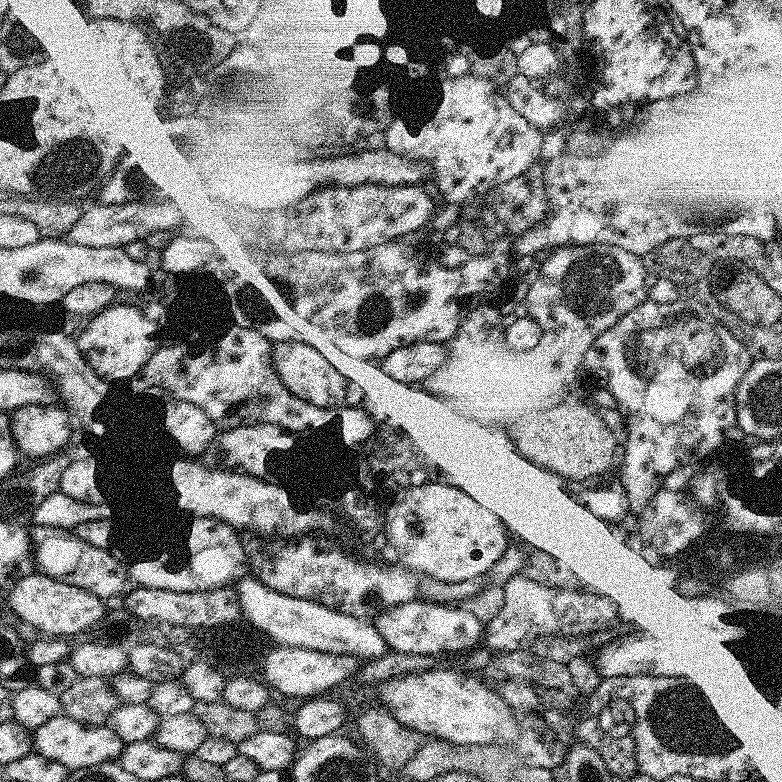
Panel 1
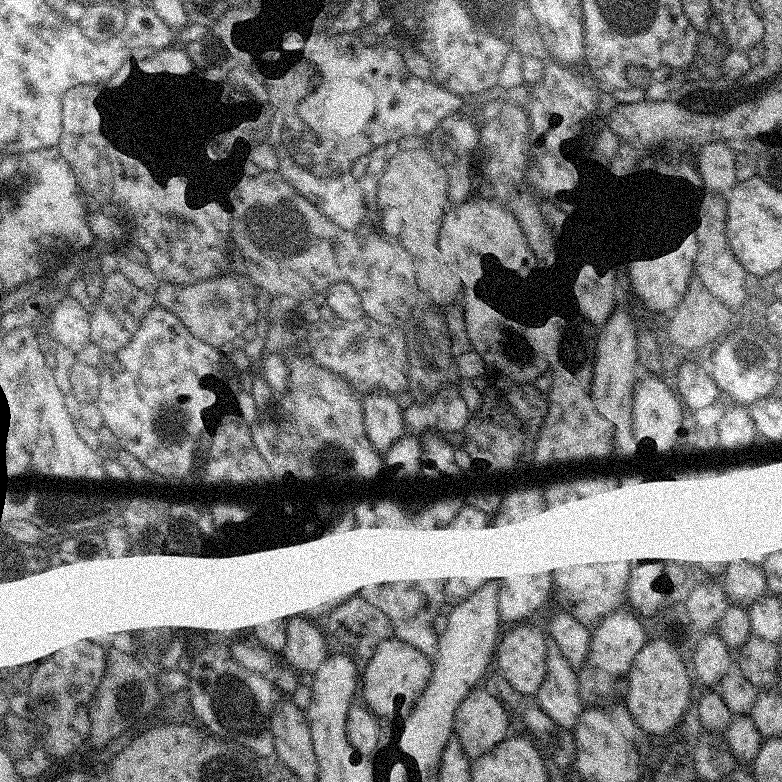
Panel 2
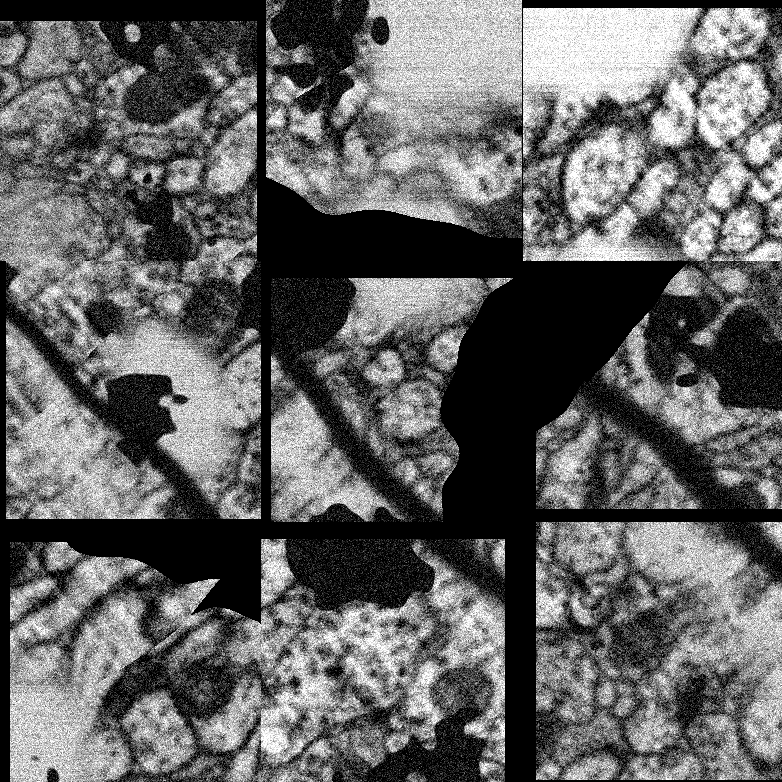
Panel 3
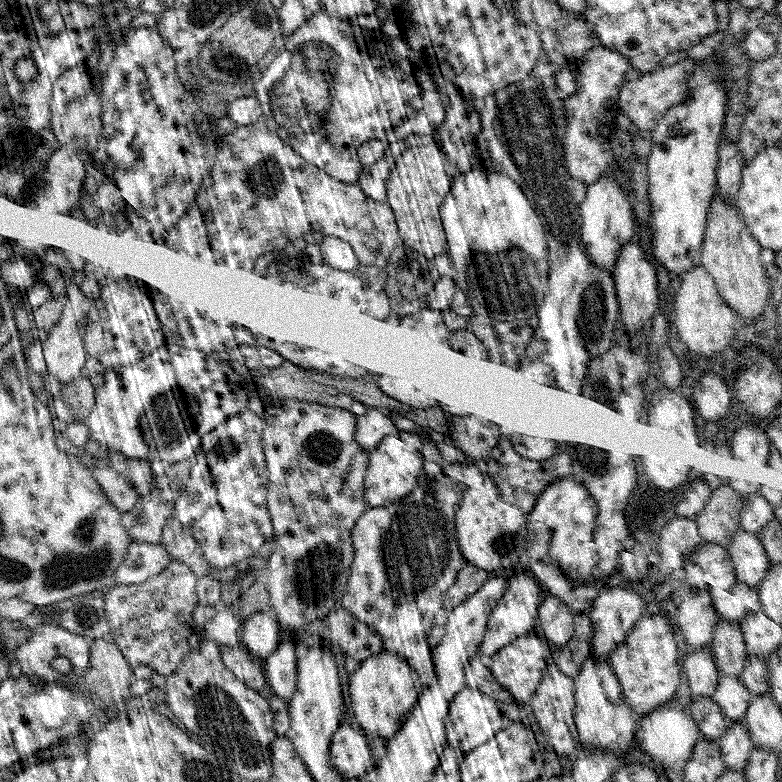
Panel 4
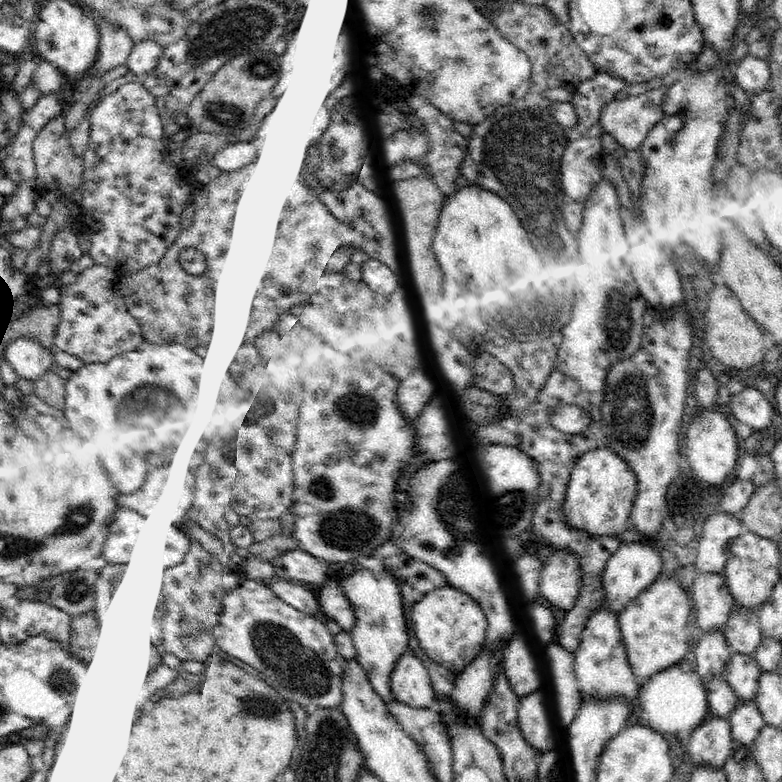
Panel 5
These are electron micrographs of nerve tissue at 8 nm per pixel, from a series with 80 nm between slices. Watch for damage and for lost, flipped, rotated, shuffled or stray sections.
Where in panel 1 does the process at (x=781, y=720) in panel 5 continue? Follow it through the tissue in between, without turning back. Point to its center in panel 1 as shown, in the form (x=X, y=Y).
(x=32, y=707)

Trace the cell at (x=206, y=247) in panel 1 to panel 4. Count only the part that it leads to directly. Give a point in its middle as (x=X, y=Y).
(x=281, y=670)

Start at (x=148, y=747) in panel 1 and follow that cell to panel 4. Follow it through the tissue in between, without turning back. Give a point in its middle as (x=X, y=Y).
(x=779, y=590)

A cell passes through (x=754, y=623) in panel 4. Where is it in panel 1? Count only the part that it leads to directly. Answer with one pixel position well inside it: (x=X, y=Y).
(x=134, y=722)

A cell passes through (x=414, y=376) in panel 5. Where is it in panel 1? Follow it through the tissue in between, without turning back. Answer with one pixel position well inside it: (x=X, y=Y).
(x=422, y=360)

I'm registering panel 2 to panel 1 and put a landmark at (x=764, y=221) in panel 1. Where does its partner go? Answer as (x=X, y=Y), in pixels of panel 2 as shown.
(x=178, y=58)

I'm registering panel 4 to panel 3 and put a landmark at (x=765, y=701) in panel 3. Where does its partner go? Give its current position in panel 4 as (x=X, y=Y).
(x=665, y=159)

